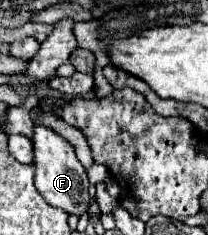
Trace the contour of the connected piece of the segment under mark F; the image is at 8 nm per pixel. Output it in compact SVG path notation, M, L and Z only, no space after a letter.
M38 125L34 127L34 167L36 167L36 189L42 193L42 197L52 205L68 211L70 215L82 215L88 211L88 201L90 201L90 181L86 177L86 169L82 163L76 159L74 147L56 135L52 129Z

